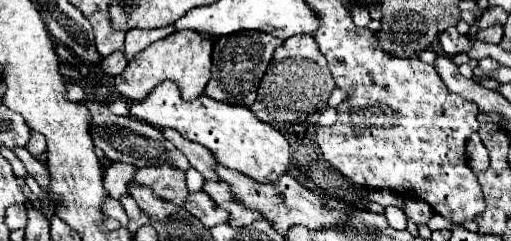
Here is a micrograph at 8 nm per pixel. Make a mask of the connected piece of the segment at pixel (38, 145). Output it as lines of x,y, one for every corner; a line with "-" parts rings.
32,132
32,138
30,138
30,142
26,144
26,150
28,150
34,158
40,158
40,156
44,154
44,150
46,150
46,140
42,138
42,134

